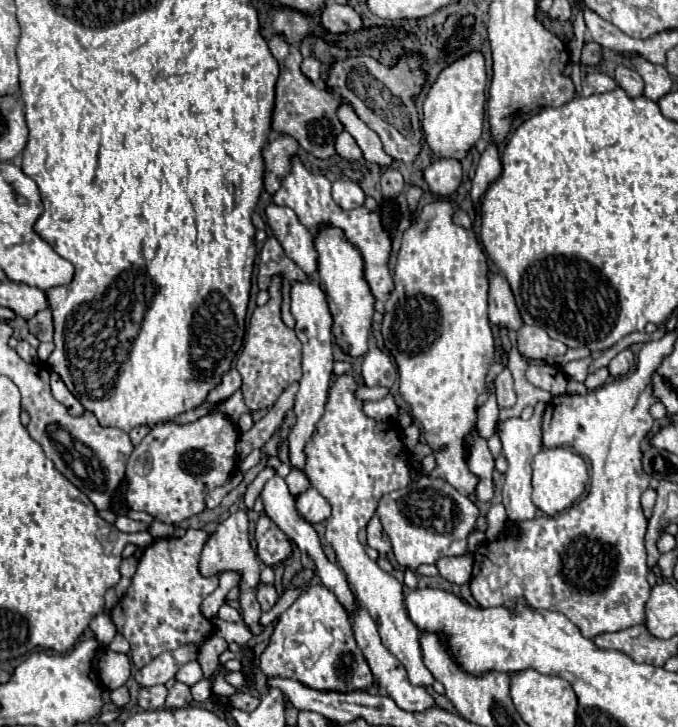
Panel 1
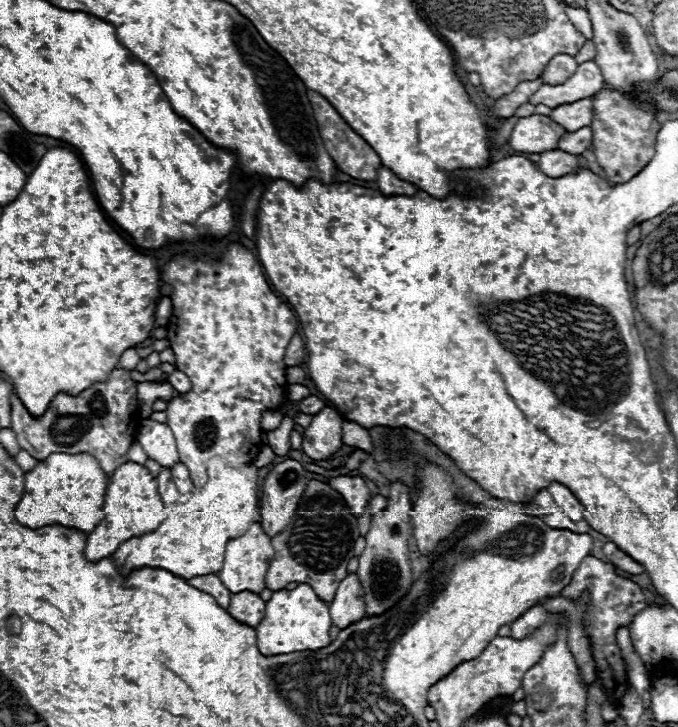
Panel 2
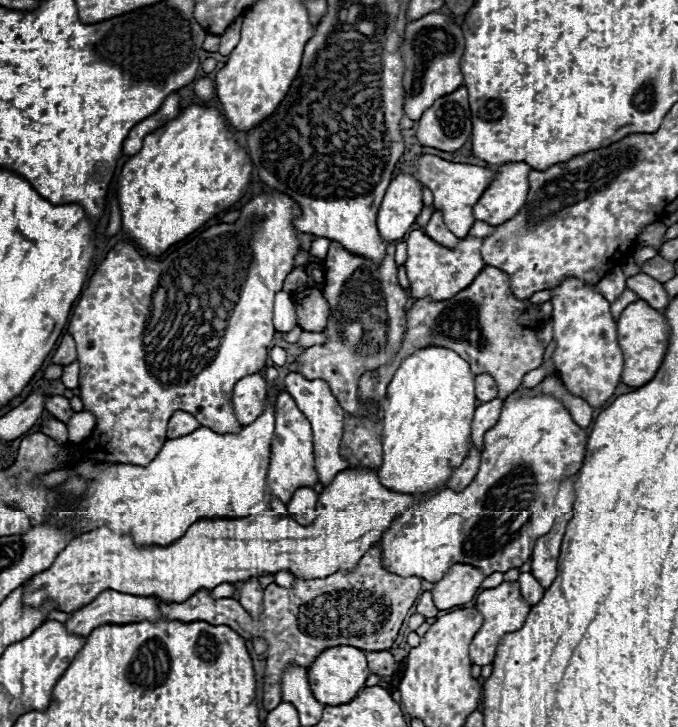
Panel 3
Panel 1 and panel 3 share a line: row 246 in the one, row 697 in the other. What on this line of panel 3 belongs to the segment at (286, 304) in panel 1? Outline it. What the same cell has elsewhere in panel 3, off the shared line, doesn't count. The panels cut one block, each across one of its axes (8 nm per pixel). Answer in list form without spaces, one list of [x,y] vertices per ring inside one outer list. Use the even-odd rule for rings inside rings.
[[[374,544],[366,550],[358,566],[350,572],[338,570],[328,578],[302,580],[296,578],[292,588],[282,588],[278,584],[266,586],[266,602],[258,620],[252,618],[238,600],[234,598],[210,598],[208,590],[198,590],[186,602],[172,602],[162,606],[166,618],[196,622],[204,620],[208,624],[230,626],[246,640],[258,636],[268,642],[268,658],[264,670],[264,694],[262,704],[266,710],[276,708],[282,702],[282,674],[290,664],[308,668],[320,652],[334,646],[354,646],[366,652],[390,648],[398,636],[398,630],[408,616],[408,610],[414,606],[420,590],[420,578],[410,576],[402,578],[384,568],[382,546]],[[360,616],[360,618],[350,618]],[[374,616],[374,618],[368,618]]]

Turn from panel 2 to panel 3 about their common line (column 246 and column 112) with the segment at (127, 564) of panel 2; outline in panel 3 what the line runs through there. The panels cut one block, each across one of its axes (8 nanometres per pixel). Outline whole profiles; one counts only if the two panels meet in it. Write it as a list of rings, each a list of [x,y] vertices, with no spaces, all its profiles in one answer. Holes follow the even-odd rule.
[[[266,400],[264,412],[248,426],[236,434],[216,434],[210,428],[196,428],[188,436],[166,440],[158,456],[148,466],[134,464],[114,464],[108,466],[98,478],[94,490],[86,496],[82,504],[82,514],[88,526],[100,528],[108,526],[116,532],[130,532],[140,546],[166,546],[178,540],[194,522],[208,516],[224,518],[246,518],[248,510],[264,500],[264,486],[270,462],[270,440],[274,434],[276,410]]]

